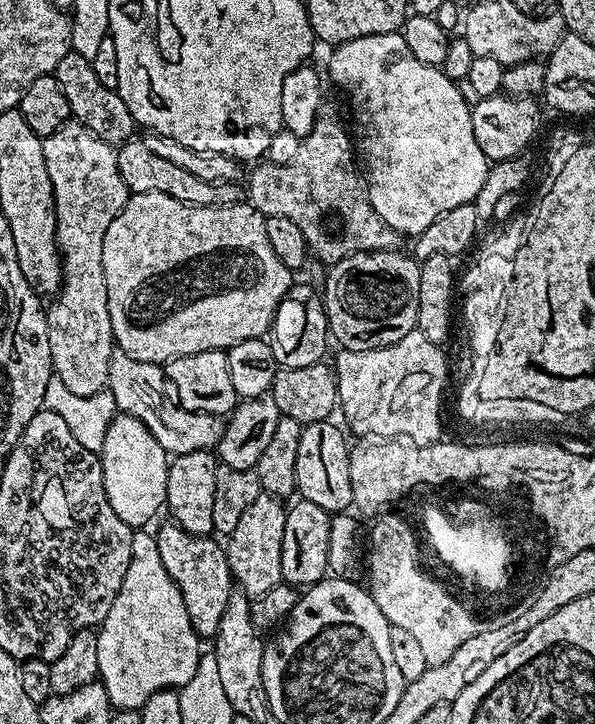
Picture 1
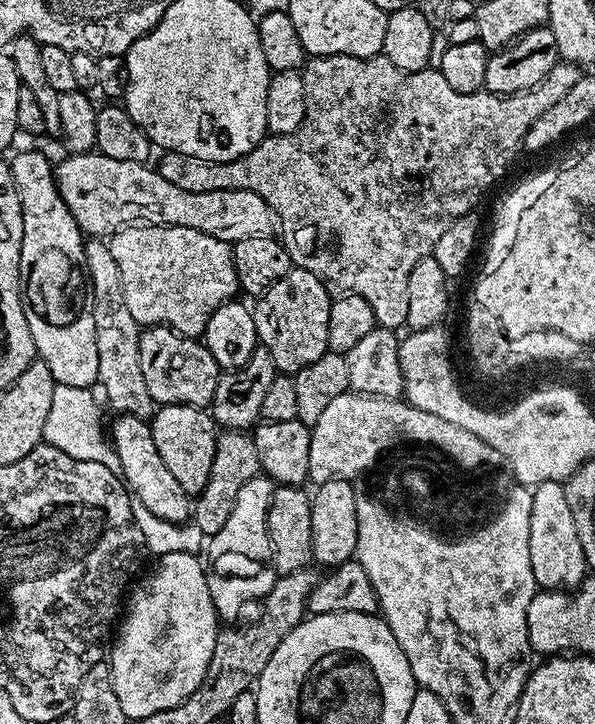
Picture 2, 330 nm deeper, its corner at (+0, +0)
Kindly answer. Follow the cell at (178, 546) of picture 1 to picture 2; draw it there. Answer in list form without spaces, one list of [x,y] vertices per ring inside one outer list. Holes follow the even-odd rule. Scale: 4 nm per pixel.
[[[122,414],[116,418],[112,428],[110,426],[110,443],[118,454],[120,474],[131,493],[143,502],[146,509],[158,518],[172,523],[187,523],[192,513],[191,495],[184,491],[162,461],[158,448],[154,444],[151,425],[134,415]]]

